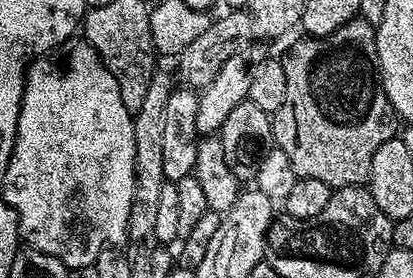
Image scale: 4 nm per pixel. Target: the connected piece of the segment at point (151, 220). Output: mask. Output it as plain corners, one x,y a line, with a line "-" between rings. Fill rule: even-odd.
155,72
150,77
148,93
144,95
144,104
134,115
134,135
136,136
136,160
134,161
134,199
128,216
127,235
142,242
149,239
156,228
156,212
160,200
160,188
167,180
164,176
164,159
162,147
162,129
164,128
164,107
172,89
170,78
162,72

